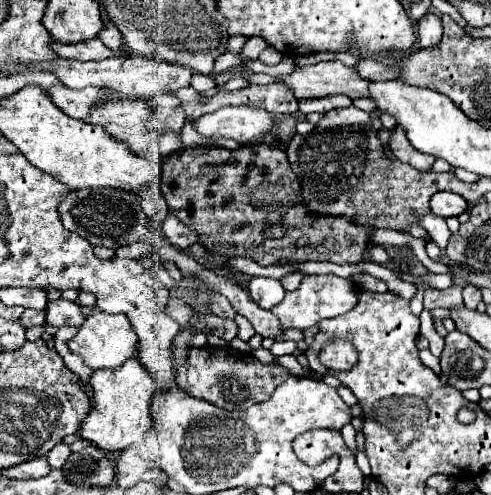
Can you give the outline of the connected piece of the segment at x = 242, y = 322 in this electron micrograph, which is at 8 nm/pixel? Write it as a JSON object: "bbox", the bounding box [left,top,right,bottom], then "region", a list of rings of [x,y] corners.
{"bbox":[236,316,256,342],"region":[[[236,316],[236,324],[238,324],[238,338],[240,338],[240,340],[248,342],[248,340],[256,334],[256,332],[254,332],[254,328],[252,328],[252,324],[250,324],[246,318]]]}

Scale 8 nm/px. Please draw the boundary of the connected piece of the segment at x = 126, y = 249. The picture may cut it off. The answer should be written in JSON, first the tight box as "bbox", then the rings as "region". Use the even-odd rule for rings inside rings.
{"bbox":[116,242,154,258],"region":[[[136,242],[136,244],[128,244],[128,246],[120,246],[120,250],[116,250],[116,256],[120,256],[120,258],[140,258],[144,254],[150,254],[150,252],[154,252],[154,246]]]}

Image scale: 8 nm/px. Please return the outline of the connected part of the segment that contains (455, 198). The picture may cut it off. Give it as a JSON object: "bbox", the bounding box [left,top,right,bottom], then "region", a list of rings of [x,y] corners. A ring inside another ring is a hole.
{"bbox":[430,192,468,218],"region":[[[440,192],[436,196],[432,196],[430,208],[436,216],[442,218],[450,218],[450,216],[460,216],[462,212],[466,212],[468,204],[464,198],[460,198],[460,194],[448,194],[448,192]]]}

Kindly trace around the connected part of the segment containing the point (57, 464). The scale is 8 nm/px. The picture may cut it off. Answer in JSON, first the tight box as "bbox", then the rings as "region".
{"bbox":[46,443,70,469],"region":[[[60,443],[46,454],[46,458],[53,469],[62,469],[70,453],[70,446]]]}

